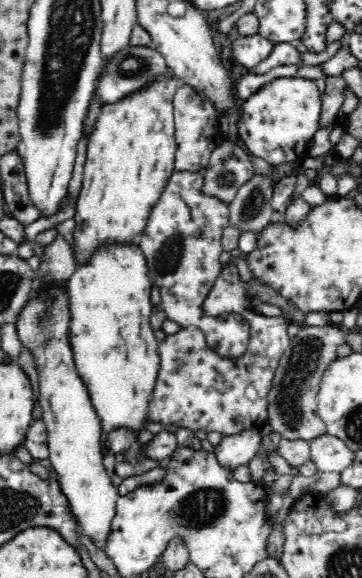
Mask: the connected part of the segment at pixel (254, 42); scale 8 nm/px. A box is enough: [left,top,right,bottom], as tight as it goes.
[230,34,273,71]

